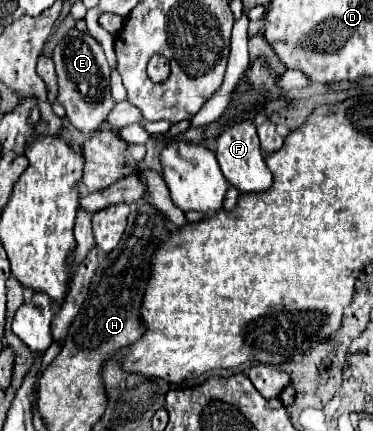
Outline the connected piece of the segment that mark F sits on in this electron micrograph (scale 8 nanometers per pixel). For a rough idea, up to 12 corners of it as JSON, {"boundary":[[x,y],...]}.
{"boundary":[[253,120],[217,136],[223,176],[239,192],[273,184]]}

